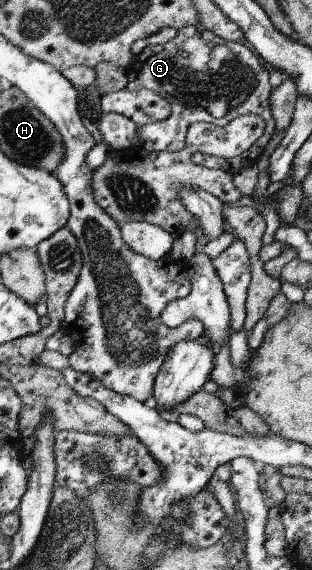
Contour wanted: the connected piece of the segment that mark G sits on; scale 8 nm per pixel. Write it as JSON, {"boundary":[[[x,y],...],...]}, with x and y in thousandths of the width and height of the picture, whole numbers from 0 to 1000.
{"boundary":[[[635,46],[587,47],[571,61],[526,79],[465,77],[446,95],[420,102],[401,121],[410,133],[407,154],[449,160],[478,156],[510,163],[551,184],[545,205],[519,214],[442,221],[442,253],[474,265],[564,267],[593,256],[603,223],[622,214],[667,214],[721,221],[782,200],[833,202],[853,223],[843,237],[801,261],[750,277],[696,277],[628,267],[615,286],[679,298],[715,298],[756,305],[808,293],[843,270],[869,237],[881,230],[878,205],[865,195],[865,167],[875,153],[862,142],[862,125],[840,114],[837,100],[798,77],[728,74],[686,58]]]}

